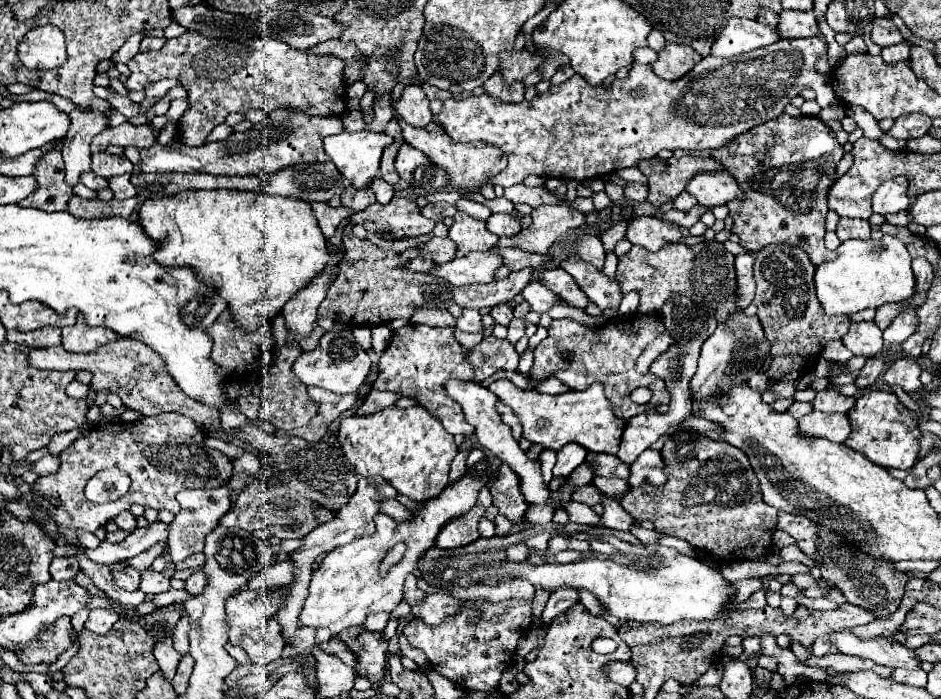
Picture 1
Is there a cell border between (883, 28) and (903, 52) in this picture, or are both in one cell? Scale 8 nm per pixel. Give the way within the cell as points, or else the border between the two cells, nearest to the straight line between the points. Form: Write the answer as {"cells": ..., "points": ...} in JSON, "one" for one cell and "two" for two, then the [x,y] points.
{"cells":"two","points":[[882,47],[893,46],[894,44],[899,44],[900,42],[903,42],[905,40]]}

